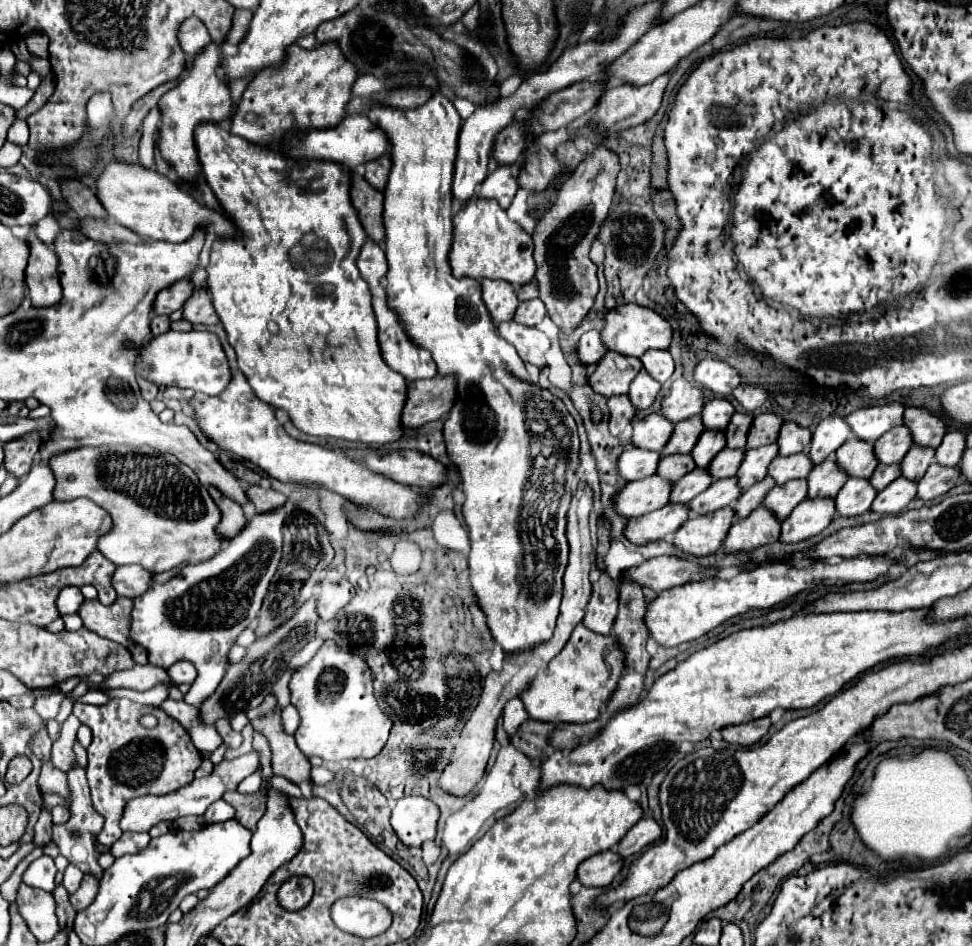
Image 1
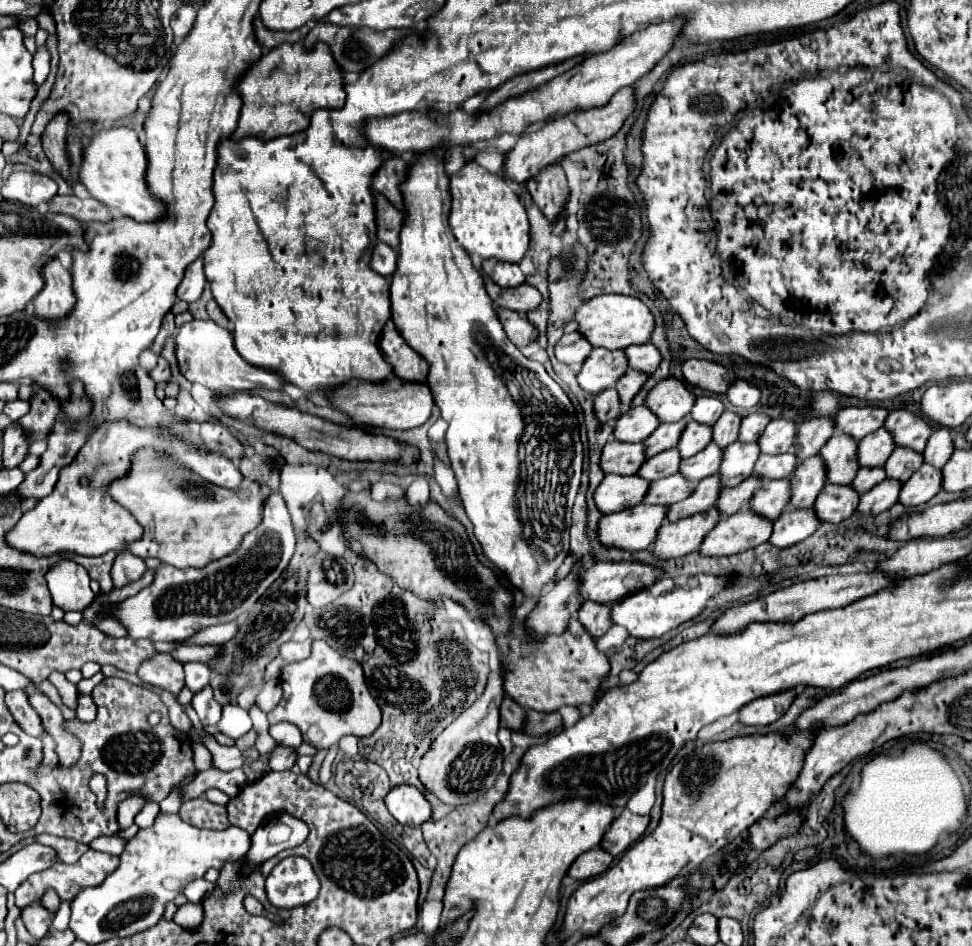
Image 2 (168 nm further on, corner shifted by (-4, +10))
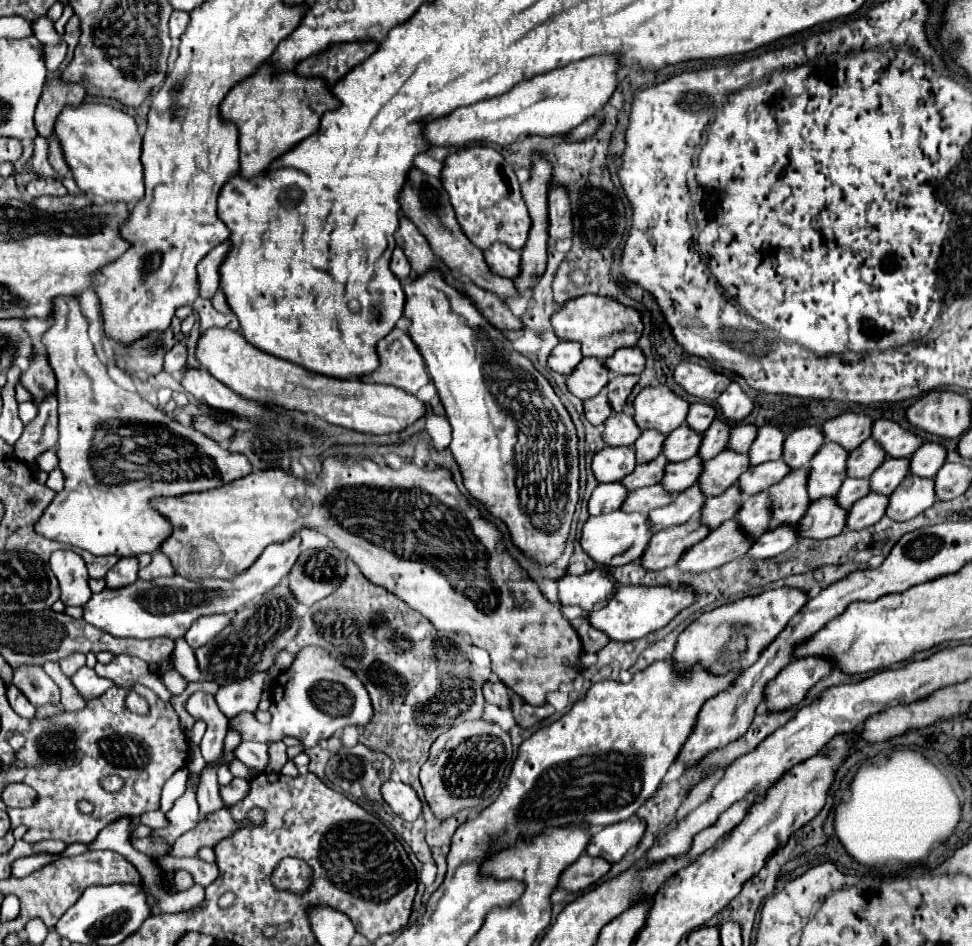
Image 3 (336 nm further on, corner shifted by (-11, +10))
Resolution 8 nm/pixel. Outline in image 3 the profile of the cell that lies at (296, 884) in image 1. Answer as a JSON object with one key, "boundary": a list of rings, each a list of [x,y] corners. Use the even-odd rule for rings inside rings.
{"boundary":[[[284,859],[276,867],[272,883],[284,891],[304,893],[312,883],[312,869],[300,859]]]}

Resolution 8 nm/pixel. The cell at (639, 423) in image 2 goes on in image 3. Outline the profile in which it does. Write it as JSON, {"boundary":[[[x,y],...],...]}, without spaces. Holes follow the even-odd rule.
{"boundary":[[[612,413],[608,421],[604,423],[602,439],[606,445],[632,445],[640,437],[640,429],[636,427],[636,421],[632,421],[632,415],[628,413]]]}

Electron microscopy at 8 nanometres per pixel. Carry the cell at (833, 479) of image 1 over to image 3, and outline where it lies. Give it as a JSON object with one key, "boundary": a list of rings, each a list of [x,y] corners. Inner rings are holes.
{"boundary":[[[794,469],[784,477],[784,481],[778,481],[768,489],[768,497],[772,499],[772,519],[782,525],[798,525],[800,517],[804,517],[810,499],[806,493],[806,477],[808,471]]]}

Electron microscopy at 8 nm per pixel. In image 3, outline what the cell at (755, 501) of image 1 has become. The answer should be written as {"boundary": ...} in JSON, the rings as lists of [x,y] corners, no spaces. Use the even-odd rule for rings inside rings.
{"boundary":[[[732,485],[724,493],[720,493],[716,497],[708,497],[704,501],[700,521],[708,529],[716,529],[724,521],[732,519],[738,513],[738,509],[740,509],[740,489],[738,489],[738,485]]]}

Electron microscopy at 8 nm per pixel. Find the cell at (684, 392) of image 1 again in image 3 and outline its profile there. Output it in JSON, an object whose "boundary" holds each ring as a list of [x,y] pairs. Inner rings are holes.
{"boundary":[[[664,385],[644,387],[632,403],[634,421],[640,429],[656,429],[664,435],[684,425],[688,403]]]}

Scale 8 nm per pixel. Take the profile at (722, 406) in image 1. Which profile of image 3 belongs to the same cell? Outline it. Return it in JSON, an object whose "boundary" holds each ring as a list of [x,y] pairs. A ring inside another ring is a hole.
{"boundary":[[[692,403],[688,409],[688,417],[686,417],[686,425],[690,429],[694,429],[696,433],[704,433],[704,429],[708,429],[708,425],[714,421],[716,417],[716,409],[708,403]]]}

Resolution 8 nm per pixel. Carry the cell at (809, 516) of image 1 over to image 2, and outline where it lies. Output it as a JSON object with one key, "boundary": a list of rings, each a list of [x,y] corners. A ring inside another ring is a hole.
{"boundary":[[[787,505],[785,513],[773,521],[773,535],[769,541],[781,549],[791,547],[813,535],[819,523],[821,521],[817,521],[817,513],[813,513],[813,509],[789,509]]]}

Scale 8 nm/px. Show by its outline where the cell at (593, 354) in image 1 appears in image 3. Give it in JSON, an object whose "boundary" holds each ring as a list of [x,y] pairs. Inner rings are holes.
{"boundary":[[[560,341],[552,353],[548,355],[548,367],[556,373],[568,375],[582,359],[582,351],[580,345],[576,345],[576,341]]]}

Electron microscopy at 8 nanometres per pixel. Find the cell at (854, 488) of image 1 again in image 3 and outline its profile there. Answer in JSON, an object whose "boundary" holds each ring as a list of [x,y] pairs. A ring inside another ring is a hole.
{"boundary":[[[822,497],[810,503],[808,513],[800,519],[800,525],[796,525],[796,533],[800,539],[808,537],[814,541],[840,535],[846,523],[846,515],[848,511],[838,507],[834,497]]]}

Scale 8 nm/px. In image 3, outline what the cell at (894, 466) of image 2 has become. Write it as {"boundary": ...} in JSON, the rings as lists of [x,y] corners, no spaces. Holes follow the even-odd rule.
{"boundary":[[[886,457],[884,463],[868,479],[870,491],[880,495],[890,495],[906,475],[908,475],[908,459]]]}

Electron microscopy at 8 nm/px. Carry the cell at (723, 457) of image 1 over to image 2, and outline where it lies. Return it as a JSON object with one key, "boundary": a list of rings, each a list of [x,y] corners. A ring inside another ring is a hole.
{"boundary":[[[711,443],[711,445],[707,445],[701,453],[693,455],[693,457],[689,457],[689,459],[683,459],[679,471],[681,471],[689,481],[697,483],[697,481],[701,481],[701,479],[717,473],[717,469],[721,467],[721,453],[723,453],[723,449],[721,449],[719,445],[713,445],[713,443]]]}

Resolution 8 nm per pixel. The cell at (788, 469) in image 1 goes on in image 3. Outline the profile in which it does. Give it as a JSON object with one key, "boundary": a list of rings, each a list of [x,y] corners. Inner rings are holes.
{"boundary":[[[782,459],[780,461],[768,461],[762,465],[750,467],[746,473],[742,473],[738,477],[738,487],[740,487],[744,497],[750,497],[750,495],[766,491],[770,485],[780,481],[788,471],[790,471],[790,467]]]}

